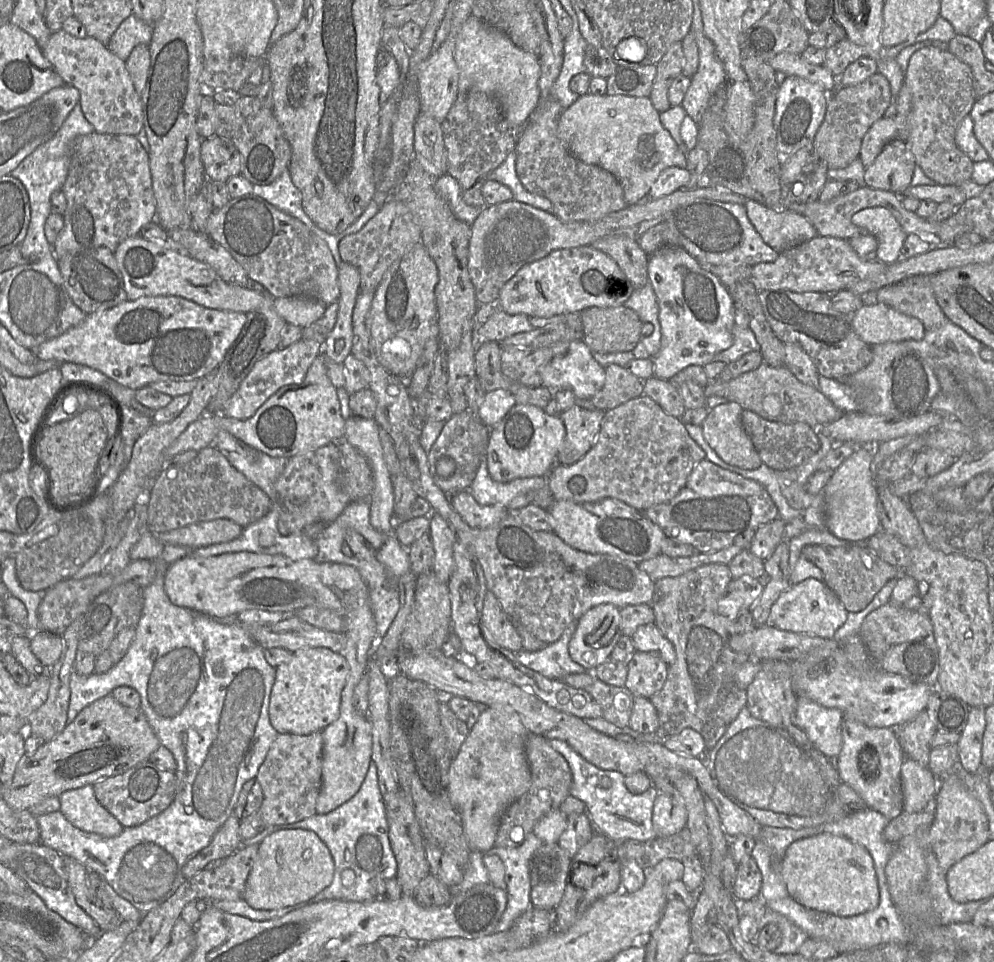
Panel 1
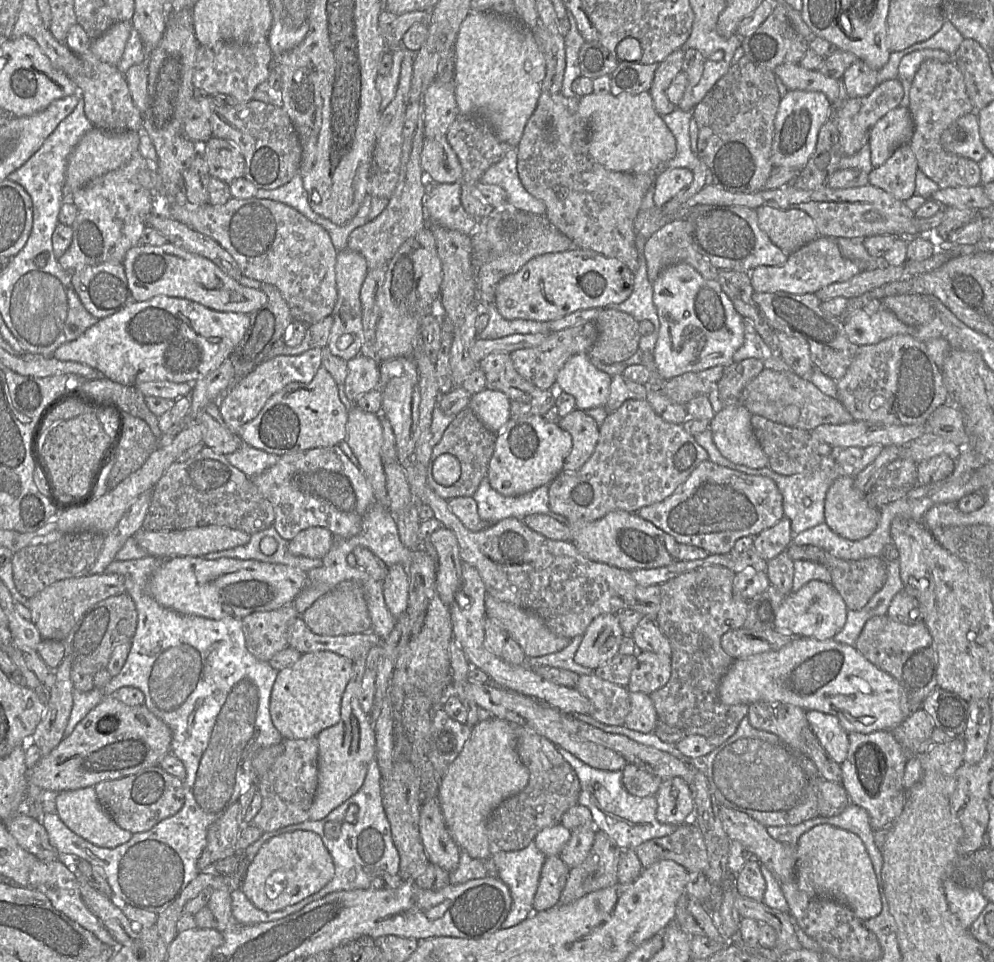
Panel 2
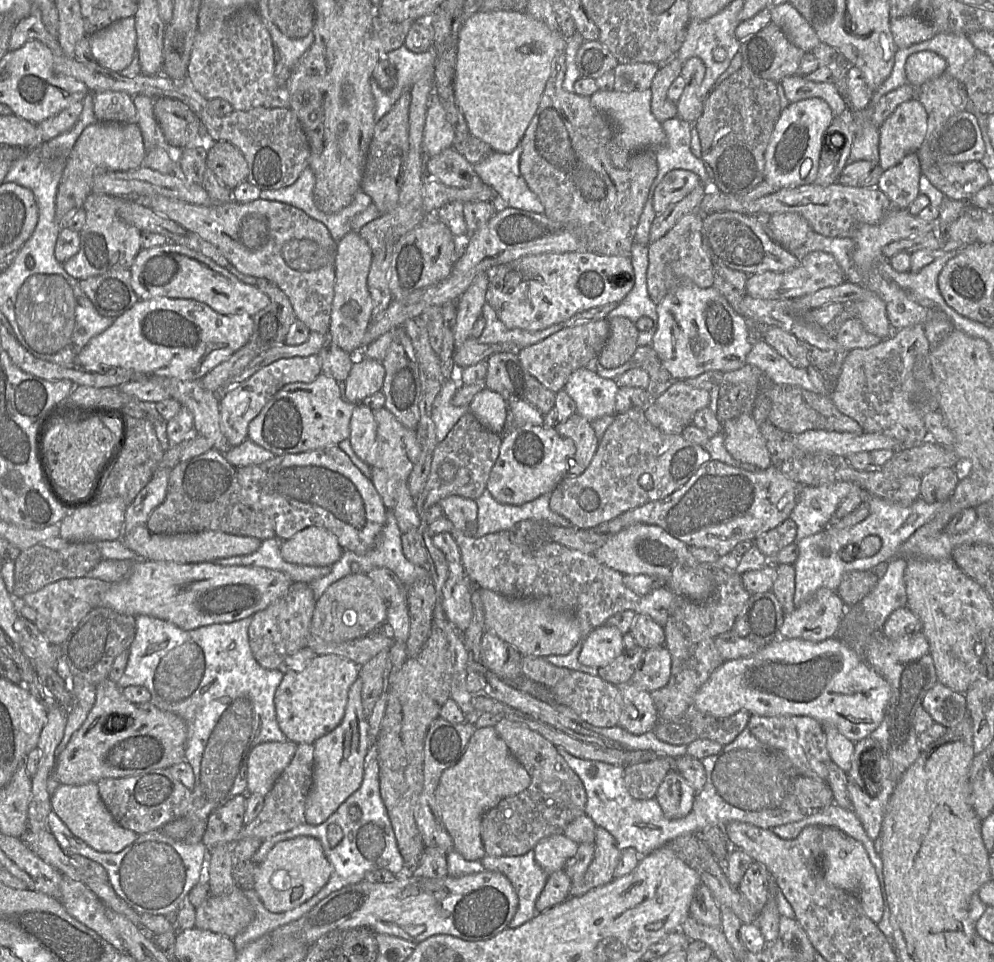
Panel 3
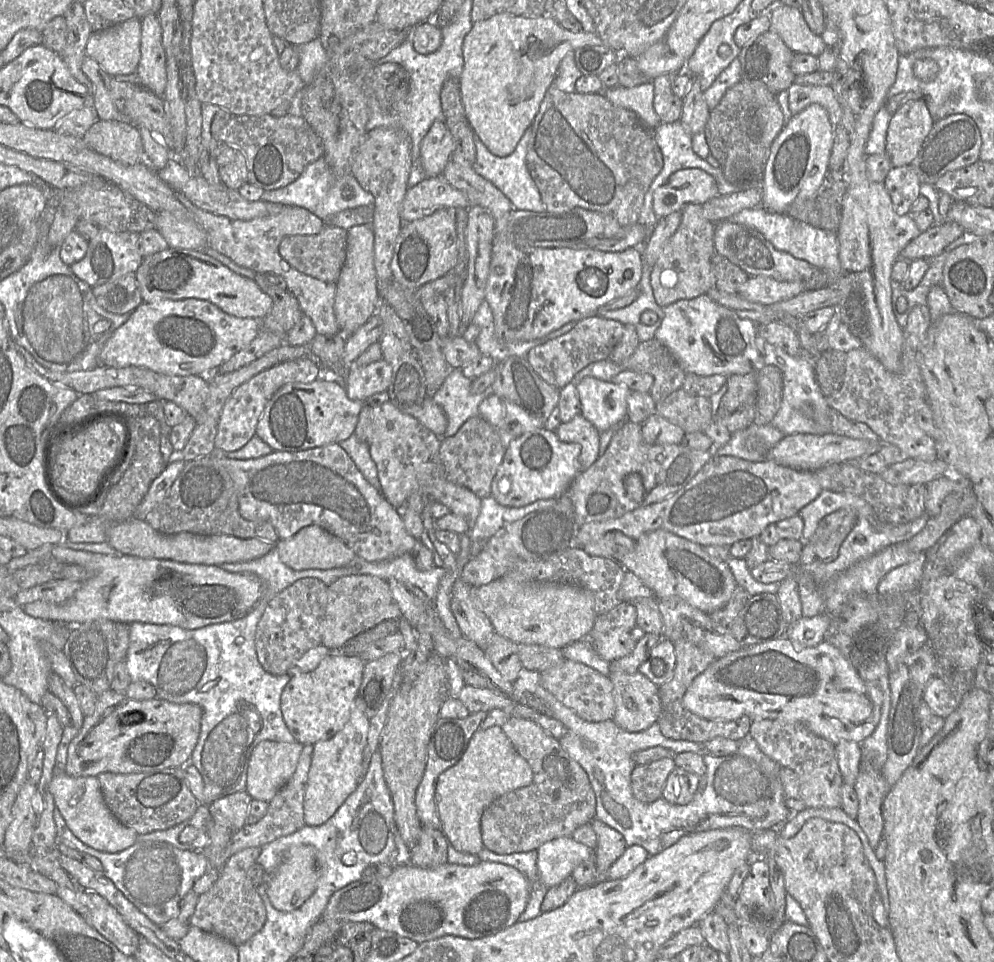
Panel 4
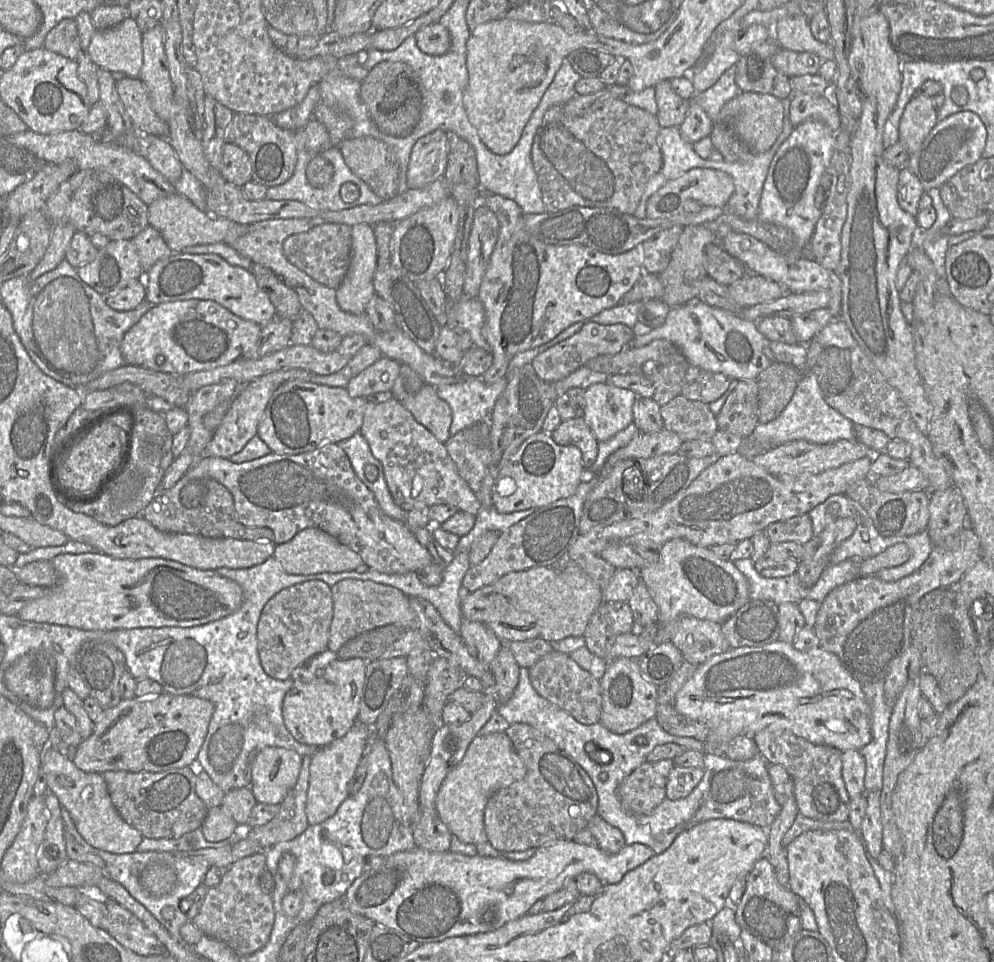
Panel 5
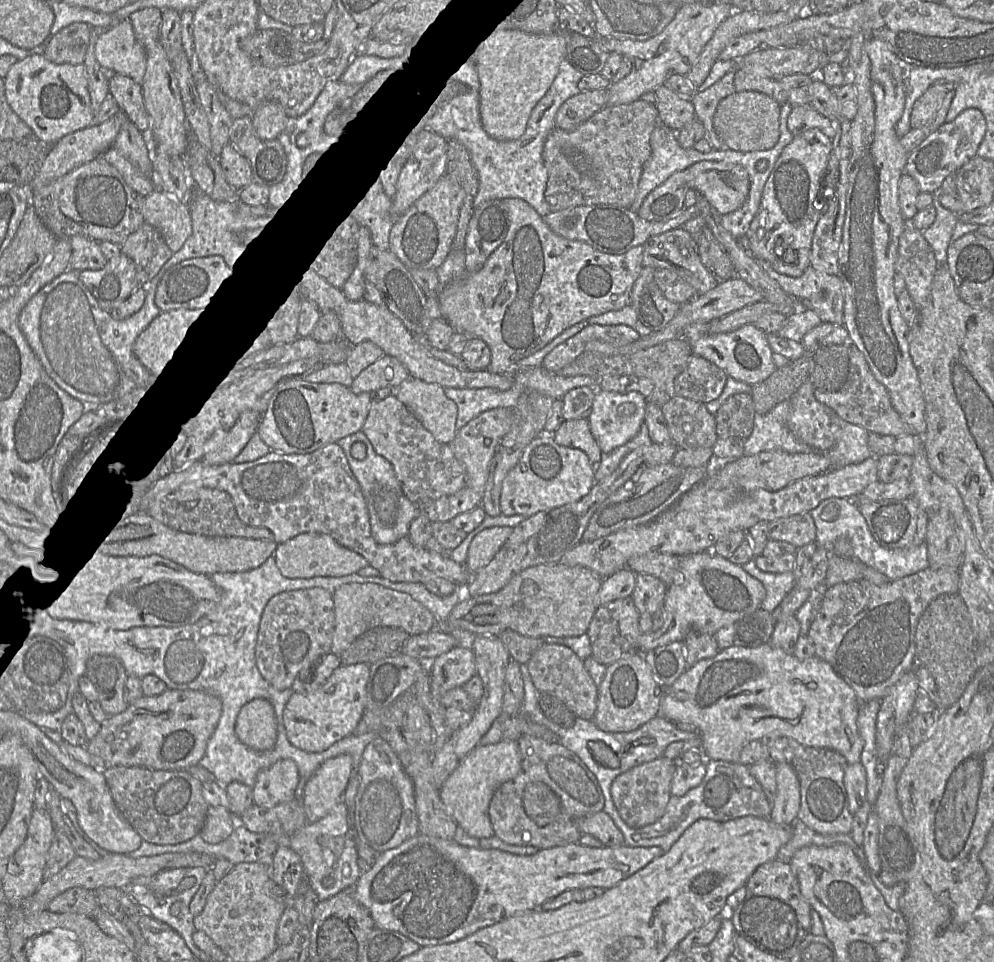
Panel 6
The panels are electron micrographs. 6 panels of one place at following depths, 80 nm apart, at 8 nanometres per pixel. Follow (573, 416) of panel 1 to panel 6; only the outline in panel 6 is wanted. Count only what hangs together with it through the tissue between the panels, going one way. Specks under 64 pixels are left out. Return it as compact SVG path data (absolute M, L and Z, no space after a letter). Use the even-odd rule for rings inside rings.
M587 419L565 420L551 437L560 446L583 451L594 467L601 461L602 451L590 431Z

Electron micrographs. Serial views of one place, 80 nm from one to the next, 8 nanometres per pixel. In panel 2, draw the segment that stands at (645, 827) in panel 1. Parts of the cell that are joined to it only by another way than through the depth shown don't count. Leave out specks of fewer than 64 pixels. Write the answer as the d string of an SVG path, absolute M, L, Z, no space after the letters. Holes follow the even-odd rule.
M558 747L559 753L575 770L581 786L578 803L587 807L596 830L606 833L622 850L635 849L640 844L675 832L678 826L662 824L656 818L656 796L637 797L631 795L622 782L622 771L596 769L575 755Z

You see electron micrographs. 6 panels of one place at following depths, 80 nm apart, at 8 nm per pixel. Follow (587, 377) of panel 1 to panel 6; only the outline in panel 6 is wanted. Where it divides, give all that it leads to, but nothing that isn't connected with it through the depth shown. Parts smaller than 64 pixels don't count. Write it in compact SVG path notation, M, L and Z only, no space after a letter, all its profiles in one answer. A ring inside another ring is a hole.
M596 389L587 418L590 431L602 453L609 453L630 441L644 424L647 399L638 392L619 393Z

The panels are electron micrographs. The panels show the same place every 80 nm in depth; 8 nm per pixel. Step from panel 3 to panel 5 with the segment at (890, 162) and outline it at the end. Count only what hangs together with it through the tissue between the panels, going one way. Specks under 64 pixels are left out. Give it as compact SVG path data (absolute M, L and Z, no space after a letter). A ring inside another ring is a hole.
M915 96L906 105L899 124L899 141L907 147L910 156L919 150L937 122L937 111L932 97Z

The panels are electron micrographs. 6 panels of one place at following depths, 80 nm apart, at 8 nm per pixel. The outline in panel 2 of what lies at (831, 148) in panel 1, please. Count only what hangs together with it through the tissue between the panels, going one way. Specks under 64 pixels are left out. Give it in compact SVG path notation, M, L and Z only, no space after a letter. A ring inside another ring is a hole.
M892 79L878 84L865 97L848 97L843 105L836 108L831 104L831 117L837 120L837 128L841 134L843 157L854 155L868 143L873 126L890 110L898 107L904 97L904 89L899 79Z

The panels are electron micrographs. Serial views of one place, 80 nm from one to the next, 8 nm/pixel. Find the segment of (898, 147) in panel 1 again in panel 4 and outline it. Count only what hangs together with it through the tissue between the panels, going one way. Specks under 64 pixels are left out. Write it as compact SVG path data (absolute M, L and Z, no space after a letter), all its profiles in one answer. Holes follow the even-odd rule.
M911 164L893 167L883 184L888 191L895 211L910 214L910 209L920 194L920 180Z

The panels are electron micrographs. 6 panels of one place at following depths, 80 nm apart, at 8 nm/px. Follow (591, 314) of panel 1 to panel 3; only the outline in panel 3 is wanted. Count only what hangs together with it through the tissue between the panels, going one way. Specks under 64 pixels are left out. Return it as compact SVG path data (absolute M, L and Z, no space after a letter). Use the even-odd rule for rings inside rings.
M625 317L607 320L610 334L597 359L605 368L616 368L632 358L638 346L639 330L635 323Z

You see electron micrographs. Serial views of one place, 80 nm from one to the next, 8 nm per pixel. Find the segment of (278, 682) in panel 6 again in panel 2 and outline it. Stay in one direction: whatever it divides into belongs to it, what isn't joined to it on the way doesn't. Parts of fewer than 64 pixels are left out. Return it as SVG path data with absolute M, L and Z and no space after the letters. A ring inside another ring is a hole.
M293 603L271 611L253 612L241 619L246 646L257 659L265 662L288 648L289 622L300 616Z

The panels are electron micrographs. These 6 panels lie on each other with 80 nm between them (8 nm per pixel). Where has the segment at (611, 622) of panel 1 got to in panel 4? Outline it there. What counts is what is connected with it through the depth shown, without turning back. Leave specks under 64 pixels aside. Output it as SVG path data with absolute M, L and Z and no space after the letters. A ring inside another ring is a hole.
M620 628L612 629L590 642L594 651L608 662L629 655L637 643L628 630Z

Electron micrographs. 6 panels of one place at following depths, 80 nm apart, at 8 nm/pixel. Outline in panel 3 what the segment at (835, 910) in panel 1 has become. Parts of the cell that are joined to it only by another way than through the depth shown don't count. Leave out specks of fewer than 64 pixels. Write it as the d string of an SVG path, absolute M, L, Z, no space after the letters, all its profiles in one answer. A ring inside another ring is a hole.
M824 827L822 834L824 877L831 885L858 896L865 914L876 924L883 916L883 899L875 867L861 842L834 827Z

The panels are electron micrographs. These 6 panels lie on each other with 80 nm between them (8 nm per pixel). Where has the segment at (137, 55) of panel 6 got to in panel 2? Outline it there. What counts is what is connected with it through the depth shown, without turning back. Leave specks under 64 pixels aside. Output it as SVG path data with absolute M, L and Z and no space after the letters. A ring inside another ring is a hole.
M131 20L112 25L100 37L91 39L92 53L103 62L117 65L122 58L131 30Z

